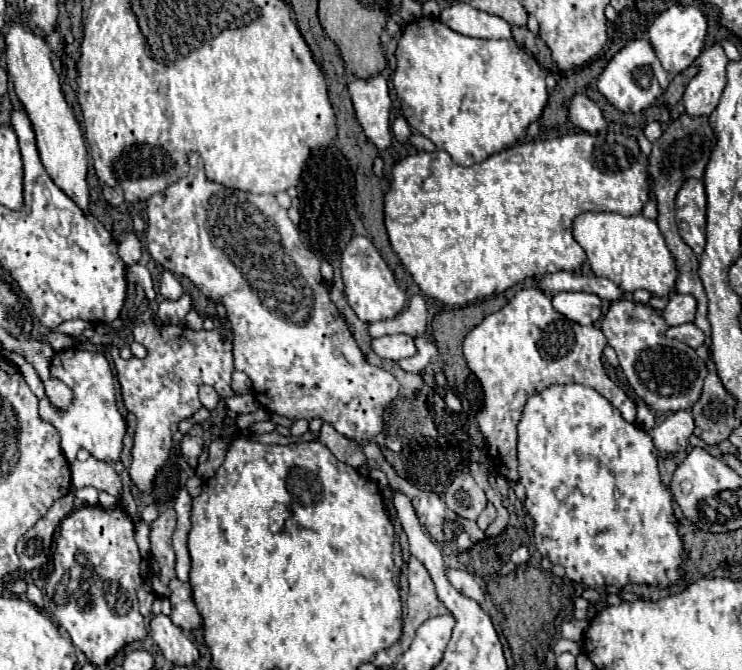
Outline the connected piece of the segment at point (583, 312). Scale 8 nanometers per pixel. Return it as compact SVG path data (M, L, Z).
M561 291L553 295L553 307L579 325L591 325L601 319L601 299L593 293Z

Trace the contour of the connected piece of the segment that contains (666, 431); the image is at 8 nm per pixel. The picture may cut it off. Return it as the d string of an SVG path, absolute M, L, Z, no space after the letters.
M675 411L661 425L649 429L649 437L657 451L677 453L687 449L689 437L693 433L693 415L691 411Z

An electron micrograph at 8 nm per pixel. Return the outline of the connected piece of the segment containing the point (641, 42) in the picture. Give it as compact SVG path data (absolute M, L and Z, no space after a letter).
M635 39L627 43L603 69L597 79L599 91L615 105L615 109L625 113L639 113L647 109L669 85L671 77L661 67L661 61L647 39Z

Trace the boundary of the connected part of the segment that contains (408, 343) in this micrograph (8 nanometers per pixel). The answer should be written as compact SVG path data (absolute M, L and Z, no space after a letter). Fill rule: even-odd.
M385 335L385 337L373 339L371 349L379 357L391 359L391 361L401 361L415 355L415 345L409 335Z

